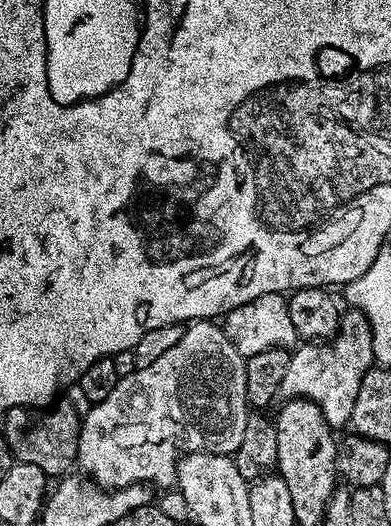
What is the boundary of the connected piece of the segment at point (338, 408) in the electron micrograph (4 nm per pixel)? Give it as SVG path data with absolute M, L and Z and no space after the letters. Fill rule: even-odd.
M347 308L341 314L338 331L329 343L302 343L291 352L281 396L286 399L303 397L306 401L316 403L330 428L341 430L341 425L350 425L361 380L374 364L372 327L361 311Z

